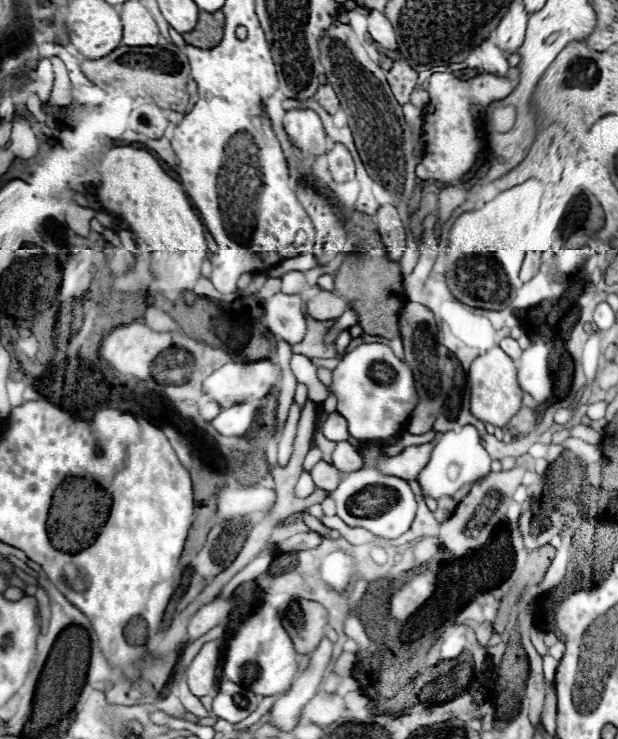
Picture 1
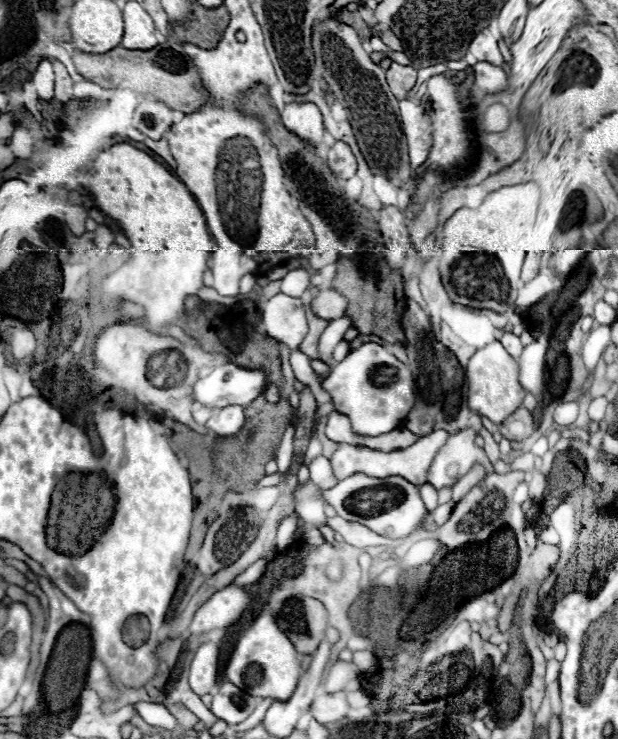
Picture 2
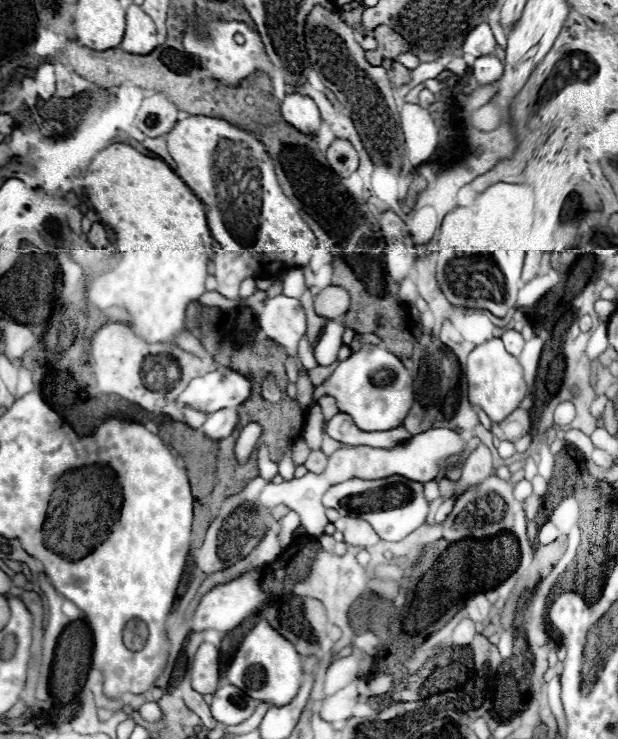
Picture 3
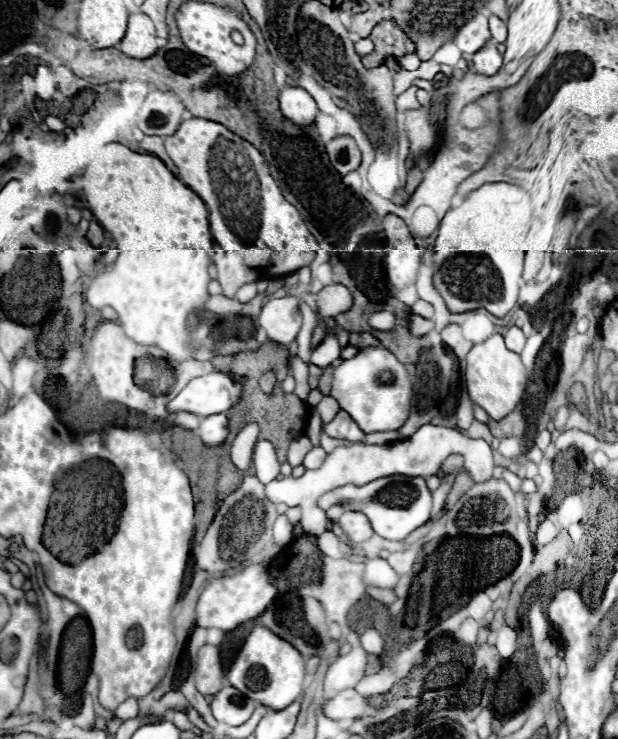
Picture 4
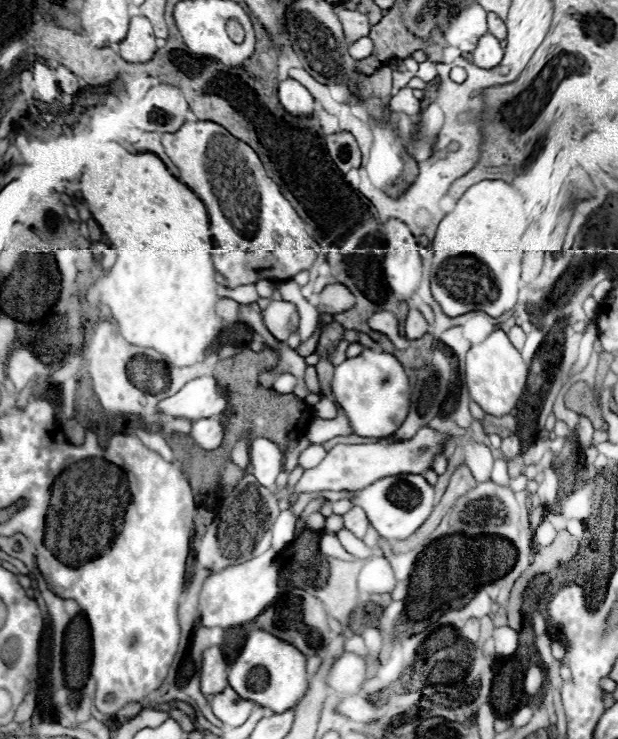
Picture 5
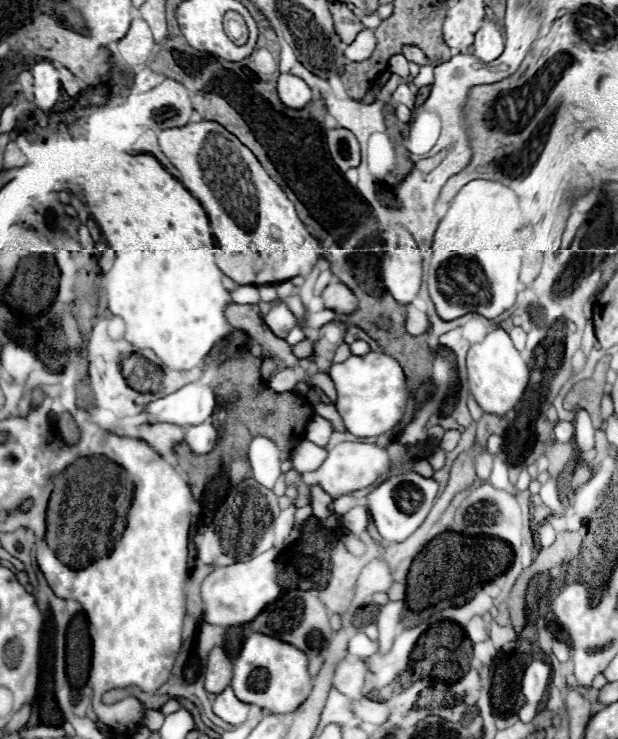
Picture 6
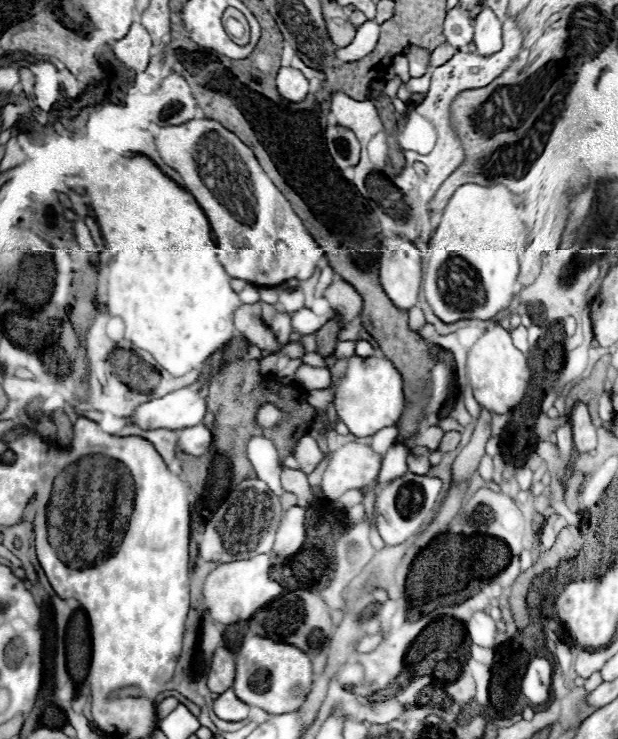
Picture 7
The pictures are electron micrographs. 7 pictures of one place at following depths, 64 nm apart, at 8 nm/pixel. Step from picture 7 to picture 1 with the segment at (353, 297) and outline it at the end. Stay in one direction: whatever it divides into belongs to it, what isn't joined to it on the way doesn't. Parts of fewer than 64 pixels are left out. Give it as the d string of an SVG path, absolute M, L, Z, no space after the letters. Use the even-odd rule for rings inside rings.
M322 290L312 300L308 300L306 310L308 310L308 314L314 320L336 320L338 316L344 314L346 302L338 294L328 292L328 290Z

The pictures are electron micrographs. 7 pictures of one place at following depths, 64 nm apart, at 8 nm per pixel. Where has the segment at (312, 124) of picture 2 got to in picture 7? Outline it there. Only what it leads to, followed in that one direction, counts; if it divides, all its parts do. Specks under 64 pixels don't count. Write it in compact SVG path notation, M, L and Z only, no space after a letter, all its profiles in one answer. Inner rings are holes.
M282 66L278 70L278 92L288 98L290 102L300 102L300 98L304 98L304 94L308 94L308 80L306 76L290 66Z

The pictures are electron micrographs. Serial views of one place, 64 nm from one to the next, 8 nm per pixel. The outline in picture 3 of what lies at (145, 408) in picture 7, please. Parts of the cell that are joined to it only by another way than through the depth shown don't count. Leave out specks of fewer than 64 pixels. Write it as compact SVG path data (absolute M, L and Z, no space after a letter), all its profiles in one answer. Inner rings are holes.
M218 368L210 374L194 378L188 388L178 396L176 404L200 412L216 412L222 408L236 408L250 396L252 384L246 376Z

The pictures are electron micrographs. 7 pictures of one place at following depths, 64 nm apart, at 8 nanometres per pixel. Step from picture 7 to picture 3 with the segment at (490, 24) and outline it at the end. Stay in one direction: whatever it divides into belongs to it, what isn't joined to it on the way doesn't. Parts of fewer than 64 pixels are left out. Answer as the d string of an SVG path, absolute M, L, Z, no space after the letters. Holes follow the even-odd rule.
M488 54L488 56L476 58L472 70L474 70L476 80L480 80L480 84L490 84L496 78L500 78L500 74L504 72L504 64L502 64L502 60L498 56Z

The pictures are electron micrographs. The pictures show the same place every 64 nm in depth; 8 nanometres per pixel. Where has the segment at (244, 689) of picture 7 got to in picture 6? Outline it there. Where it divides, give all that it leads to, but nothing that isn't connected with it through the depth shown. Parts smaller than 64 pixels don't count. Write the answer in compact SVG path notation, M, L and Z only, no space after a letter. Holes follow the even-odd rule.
M252 634L246 638L238 658L234 660L232 690L242 702L256 704L272 714L294 712L312 690L308 658L302 650L288 646L286 642L276 642L276 638L268 638L264 634Z

